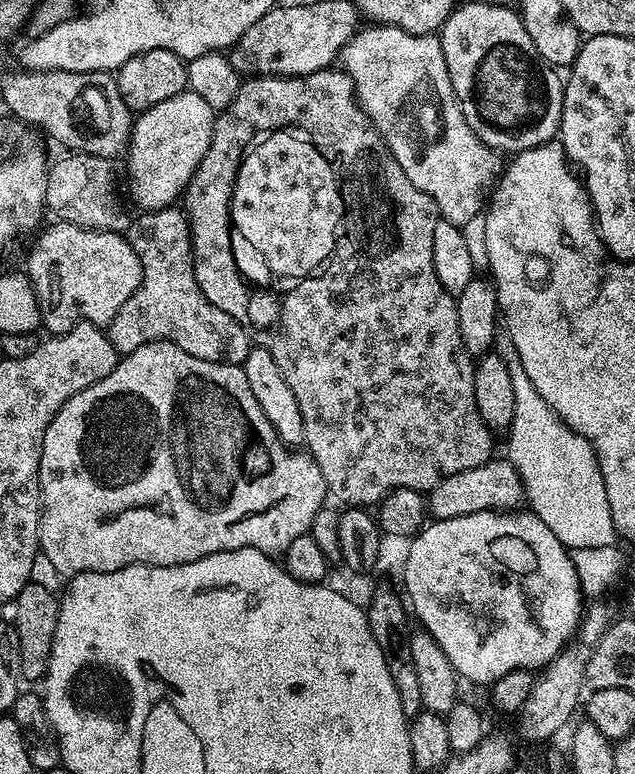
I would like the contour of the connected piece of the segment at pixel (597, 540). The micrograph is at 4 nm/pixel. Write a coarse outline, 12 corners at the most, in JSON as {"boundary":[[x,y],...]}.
{"boundary":[[508,329],[506,458],[564,547],[618,540],[596,451],[534,390]]}

